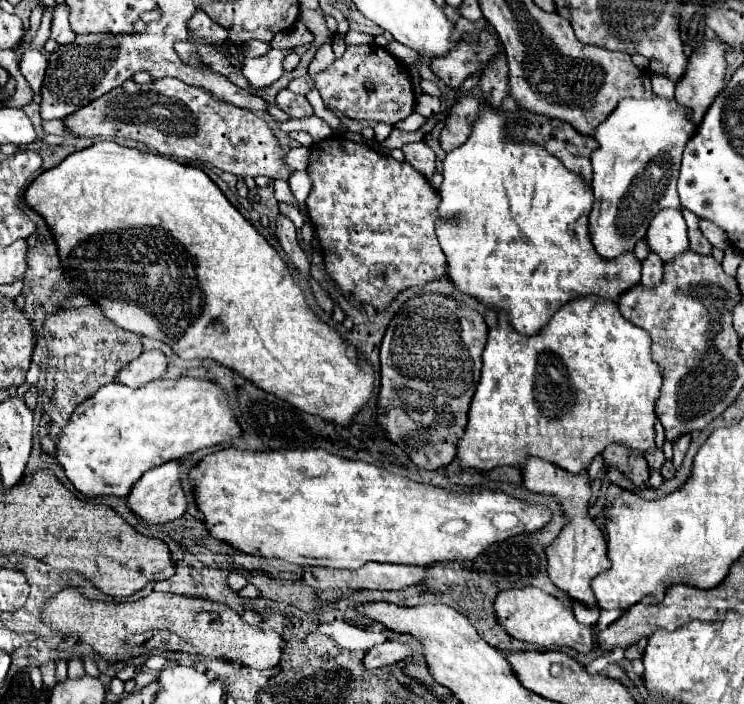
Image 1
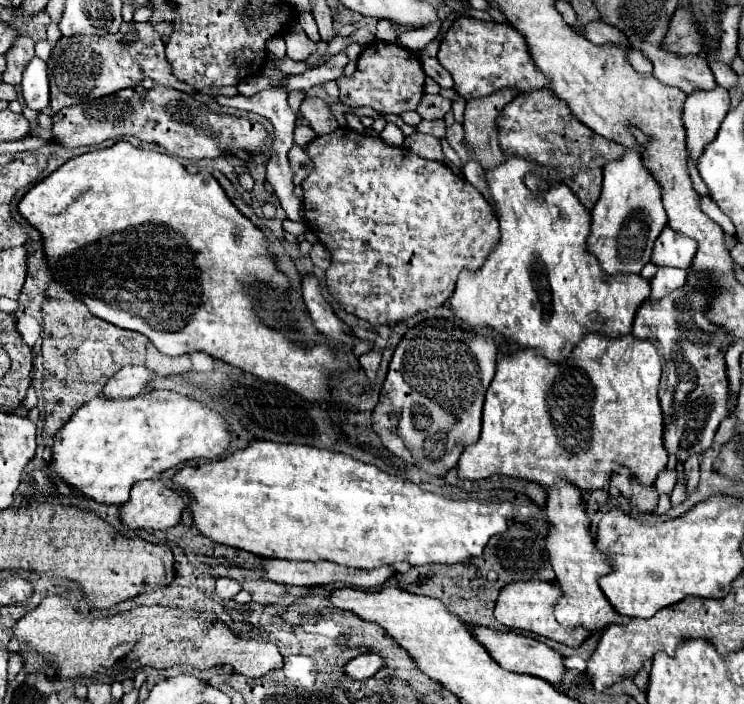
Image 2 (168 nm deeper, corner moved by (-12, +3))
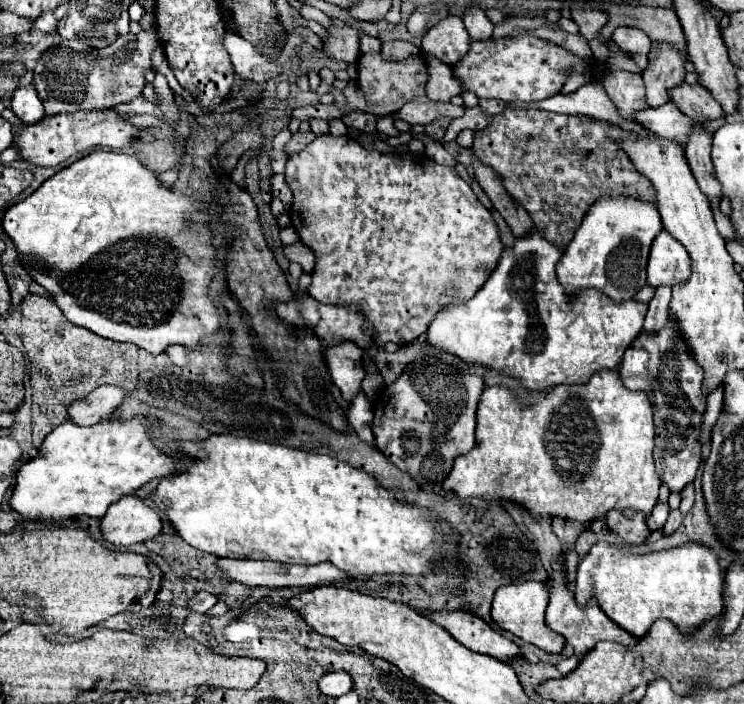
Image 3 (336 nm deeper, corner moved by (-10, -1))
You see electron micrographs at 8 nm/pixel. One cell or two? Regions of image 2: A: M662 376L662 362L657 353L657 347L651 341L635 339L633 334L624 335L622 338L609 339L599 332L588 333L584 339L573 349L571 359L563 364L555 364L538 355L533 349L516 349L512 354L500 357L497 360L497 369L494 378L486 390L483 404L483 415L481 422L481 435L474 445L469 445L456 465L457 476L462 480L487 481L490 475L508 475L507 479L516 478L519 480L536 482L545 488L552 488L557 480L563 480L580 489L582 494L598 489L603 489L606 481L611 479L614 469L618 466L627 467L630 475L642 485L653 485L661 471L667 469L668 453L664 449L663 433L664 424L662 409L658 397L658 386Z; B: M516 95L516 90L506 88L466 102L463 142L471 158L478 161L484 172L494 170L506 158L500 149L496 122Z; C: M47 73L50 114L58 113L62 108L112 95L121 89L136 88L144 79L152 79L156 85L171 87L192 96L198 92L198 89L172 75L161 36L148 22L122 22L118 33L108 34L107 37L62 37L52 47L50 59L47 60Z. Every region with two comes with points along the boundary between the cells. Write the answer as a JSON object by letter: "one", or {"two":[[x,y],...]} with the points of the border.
{"A":"one","B":"one","C":"one"}

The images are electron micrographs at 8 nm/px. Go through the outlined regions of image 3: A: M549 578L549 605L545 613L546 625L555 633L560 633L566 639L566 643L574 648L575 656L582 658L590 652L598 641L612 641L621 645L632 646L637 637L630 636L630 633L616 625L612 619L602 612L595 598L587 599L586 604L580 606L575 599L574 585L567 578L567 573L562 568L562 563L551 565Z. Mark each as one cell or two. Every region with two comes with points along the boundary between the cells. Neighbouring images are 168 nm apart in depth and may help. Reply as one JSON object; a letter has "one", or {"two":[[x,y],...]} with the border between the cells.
{"A":"one"}

